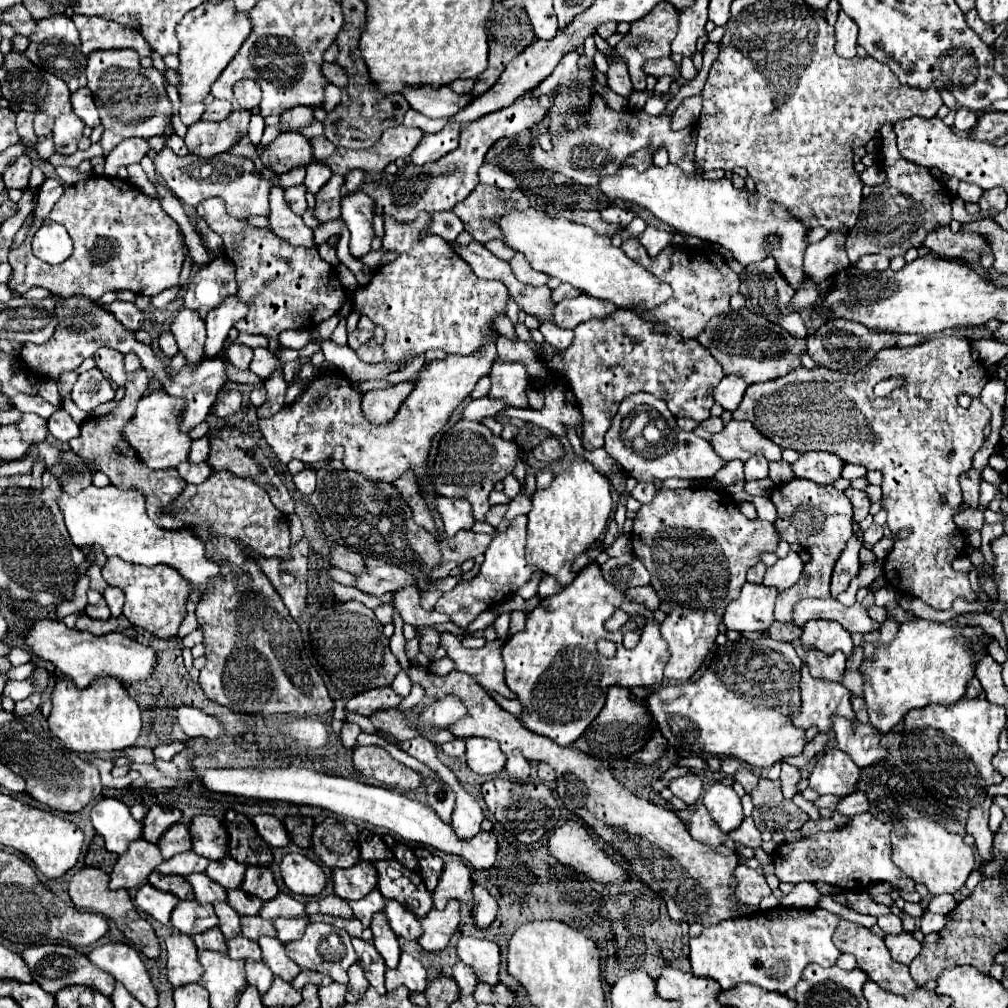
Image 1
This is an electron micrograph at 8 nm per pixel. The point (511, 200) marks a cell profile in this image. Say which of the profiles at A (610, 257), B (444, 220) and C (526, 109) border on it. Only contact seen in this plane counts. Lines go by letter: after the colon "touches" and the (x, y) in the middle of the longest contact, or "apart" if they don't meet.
A: touches (506, 215)
B: touches (460, 219)
C: touches (465, 197)

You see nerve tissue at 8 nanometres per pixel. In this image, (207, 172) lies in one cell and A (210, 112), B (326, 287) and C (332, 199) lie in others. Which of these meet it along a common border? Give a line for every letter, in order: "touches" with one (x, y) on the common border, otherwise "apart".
A: apart
B: touches (224, 205)
C: apart

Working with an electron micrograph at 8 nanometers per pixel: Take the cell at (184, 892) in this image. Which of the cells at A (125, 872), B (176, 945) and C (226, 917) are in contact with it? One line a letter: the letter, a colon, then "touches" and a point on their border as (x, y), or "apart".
A: touches (149, 875)
B: apart
C: apart

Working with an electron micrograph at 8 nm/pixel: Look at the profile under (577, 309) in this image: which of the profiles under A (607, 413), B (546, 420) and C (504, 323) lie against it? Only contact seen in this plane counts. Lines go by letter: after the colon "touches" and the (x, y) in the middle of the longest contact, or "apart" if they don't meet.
A: touches (594, 318)
B: apart
C: apart

